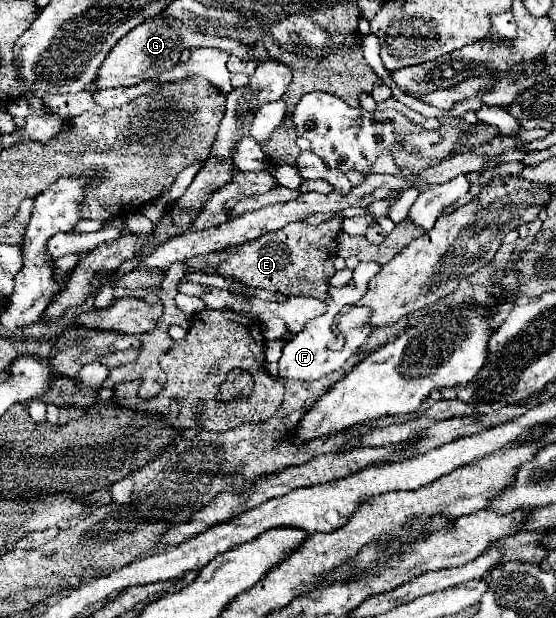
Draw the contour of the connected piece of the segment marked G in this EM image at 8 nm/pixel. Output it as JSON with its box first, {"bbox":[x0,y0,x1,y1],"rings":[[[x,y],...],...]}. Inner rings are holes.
{"bbox":[95,17,209,91],"rings":[[[155,17],[145,21],[145,25],[135,27],[127,37],[119,39],[119,43],[111,49],[103,65],[99,67],[99,75],[95,81],[95,91],[103,91],[109,87],[133,87],[141,81],[155,79],[159,73],[169,71],[177,65],[183,49],[189,47],[209,47],[207,35],[191,33],[183,29],[183,25],[175,25],[175,21],[167,21],[163,17]]]}

